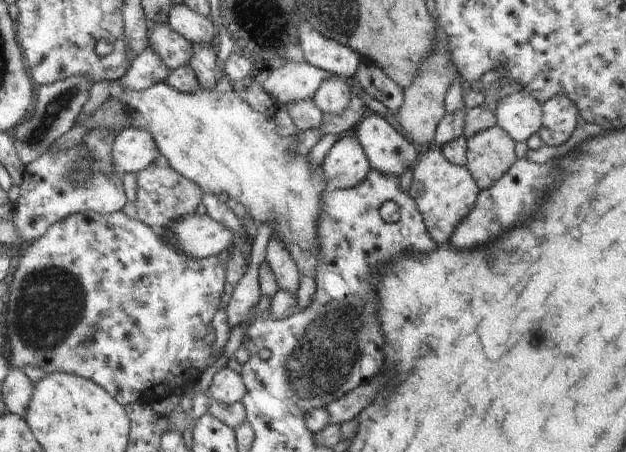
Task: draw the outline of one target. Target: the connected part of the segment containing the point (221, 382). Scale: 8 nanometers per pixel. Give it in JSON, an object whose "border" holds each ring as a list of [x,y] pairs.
{"border":[[[225,366],[215,373],[207,393],[220,403],[232,405],[241,402],[246,392],[247,387],[243,377]]]}

